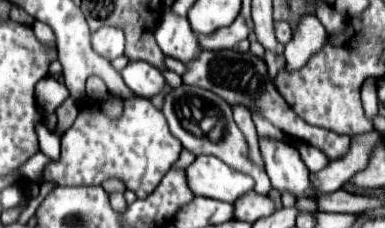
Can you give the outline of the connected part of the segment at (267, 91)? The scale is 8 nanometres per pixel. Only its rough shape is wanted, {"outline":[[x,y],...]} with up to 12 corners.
{"outline":[[231,49],[201,51],[183,83],[257,111],[329,159],[351,137],[305,123],[269,77],[267,63]]}

